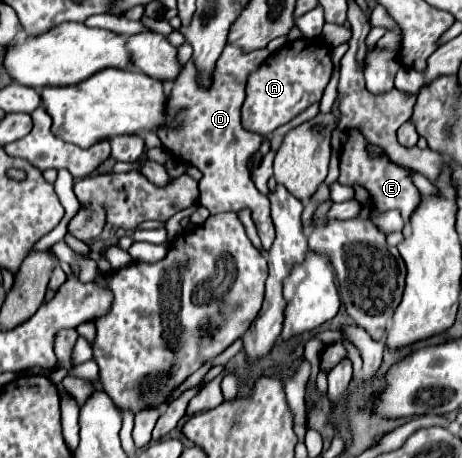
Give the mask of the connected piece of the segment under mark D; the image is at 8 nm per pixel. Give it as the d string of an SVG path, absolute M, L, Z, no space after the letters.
M227 44L221 58L217 60L209 88L201 86L195 72L195 62L191 58L185 64L183 72L179 74L179 78L175 80L175 86L167 102L169 110L183 118L181 130L157 132L163 146L179 162L193 164L203 172L203 178L199 180L199 190L201 190L199 204L205 206L211 214L237 212L238 208L249 208L265 250L269 250L275 240L275 230L269 214L269 198L257 192L247 164L249 158L261 148L263 140L267 140L267 136L247 132L241 126L241 104L245 98L245 82L249 72L253 72L267 56L269 56L267 48L245 54L239 46Z

